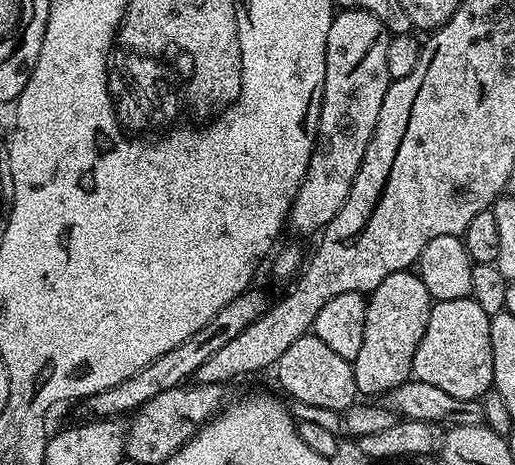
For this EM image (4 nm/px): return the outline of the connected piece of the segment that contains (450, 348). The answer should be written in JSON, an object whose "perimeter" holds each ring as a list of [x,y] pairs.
{"perimeter":[[[474,298],[460,300],[444,300],[434,302],[428,316],[428,328],[424,328],[424,336],[420,340],[420,348],[416,348],[413,377],[424,384],[433,384],[452,396],[460,396],[460,400],[481,400],[494,384],[494,357],[492,356],[492,336],[490,335],[490,315],[476,304]]]}

